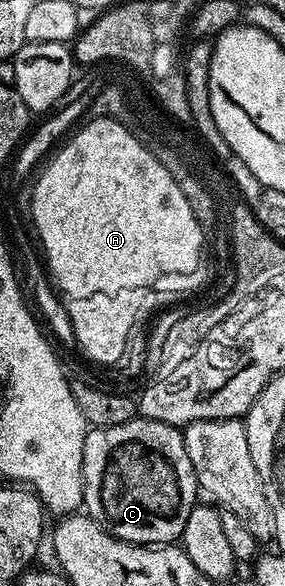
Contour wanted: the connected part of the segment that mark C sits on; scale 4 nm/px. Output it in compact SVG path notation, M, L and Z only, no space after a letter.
M136 417L125 425L88 430L83 450L83 507L86 514L100 523L110 535L127 543L174 544L182 536L189 513L197 506L195 494L200 494L200 491L180 428L156 419Z

